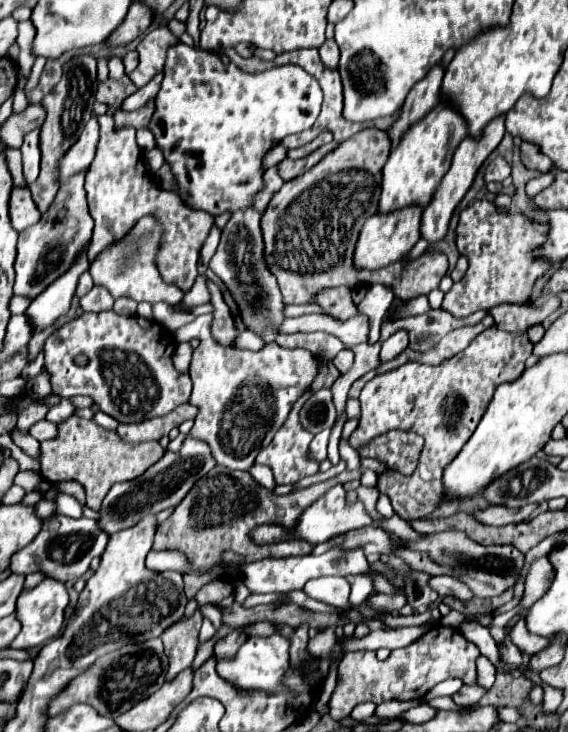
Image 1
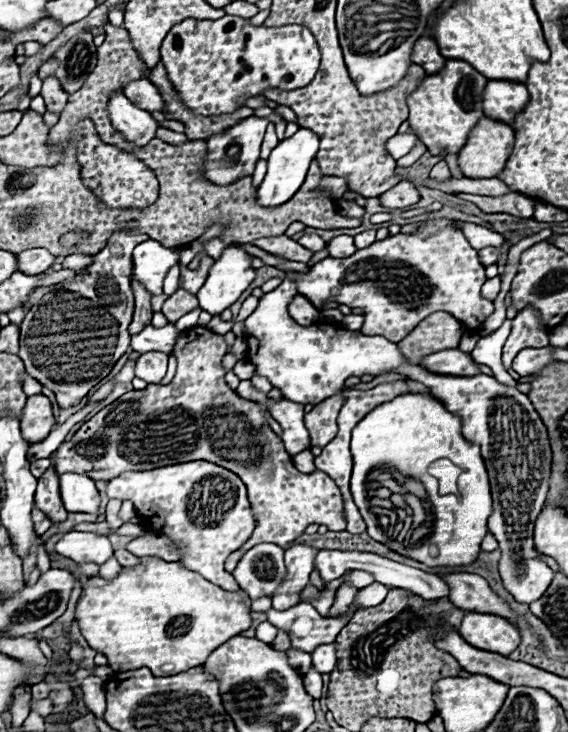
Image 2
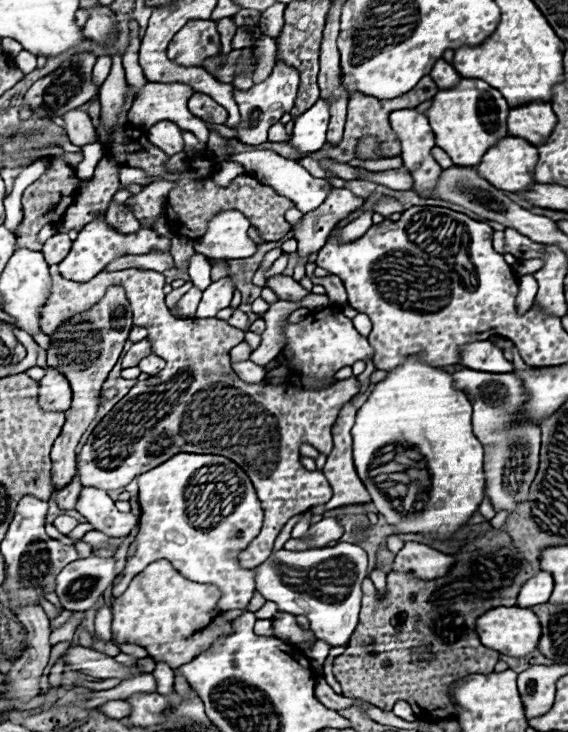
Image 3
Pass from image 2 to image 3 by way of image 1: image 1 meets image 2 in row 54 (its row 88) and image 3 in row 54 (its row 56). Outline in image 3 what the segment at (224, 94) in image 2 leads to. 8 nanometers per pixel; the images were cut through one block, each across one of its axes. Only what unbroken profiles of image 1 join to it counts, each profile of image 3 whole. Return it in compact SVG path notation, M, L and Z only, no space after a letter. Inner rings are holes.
M194 20L180 28L168 44L168 58L180 66L202 68L206 58L220 54L220 32L212 20Z

